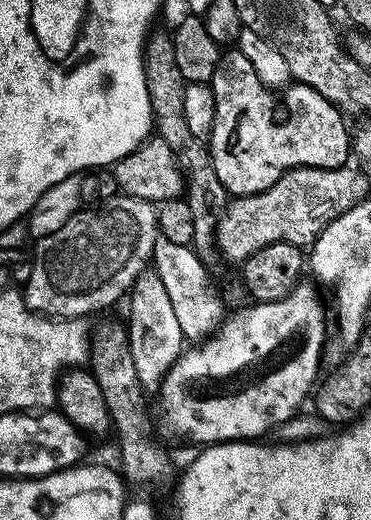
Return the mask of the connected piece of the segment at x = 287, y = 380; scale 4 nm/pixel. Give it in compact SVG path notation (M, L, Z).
M295 286L282 300L255 302L235 315L227 314L209 338L183 350L161 381L162 419L178 439L197 445L258 441L265 431L286 423L319 382L322 346L326 343L326 311L310 287Z

